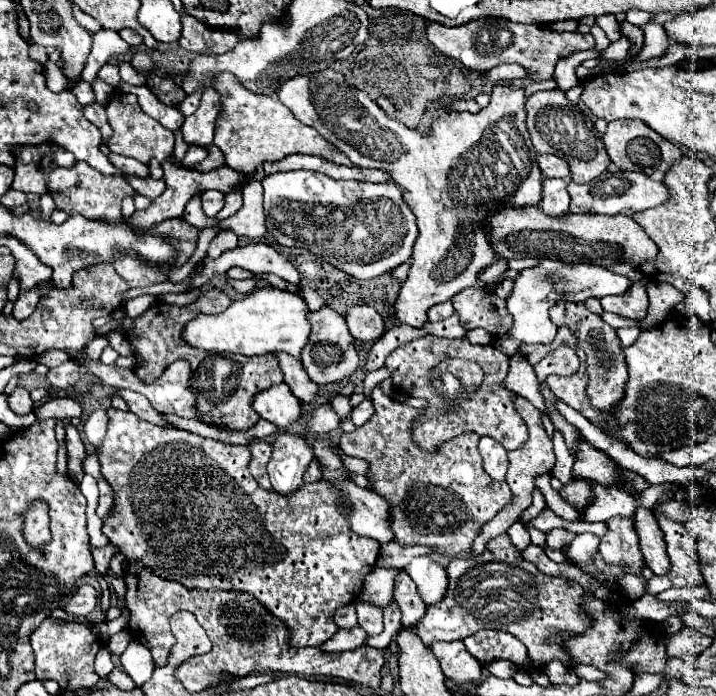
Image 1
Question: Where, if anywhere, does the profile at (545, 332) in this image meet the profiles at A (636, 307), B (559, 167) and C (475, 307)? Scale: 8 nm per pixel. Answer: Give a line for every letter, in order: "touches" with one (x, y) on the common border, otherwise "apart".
A: touches (616, 294)
B: apart
C: touches (511, 320)

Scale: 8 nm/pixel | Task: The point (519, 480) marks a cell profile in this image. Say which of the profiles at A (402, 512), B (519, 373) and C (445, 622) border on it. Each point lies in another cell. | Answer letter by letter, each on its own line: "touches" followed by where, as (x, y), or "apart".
A: touches (495, 515)
B: touches (530, 402)
C: touches (487, 541)

